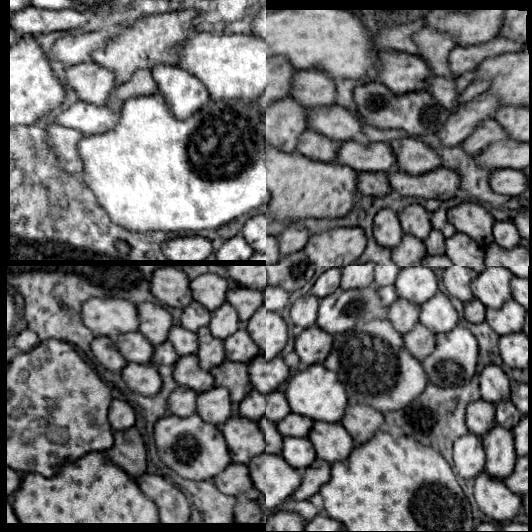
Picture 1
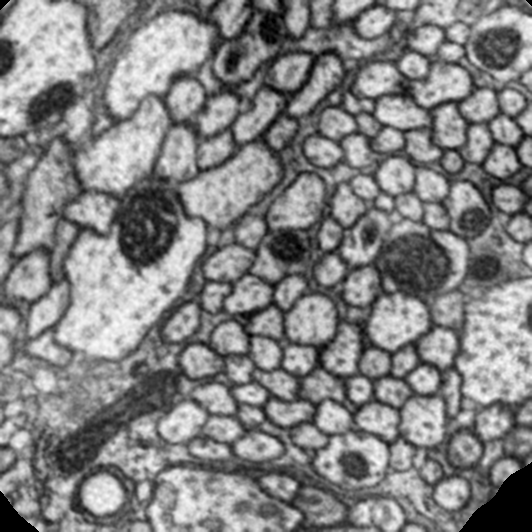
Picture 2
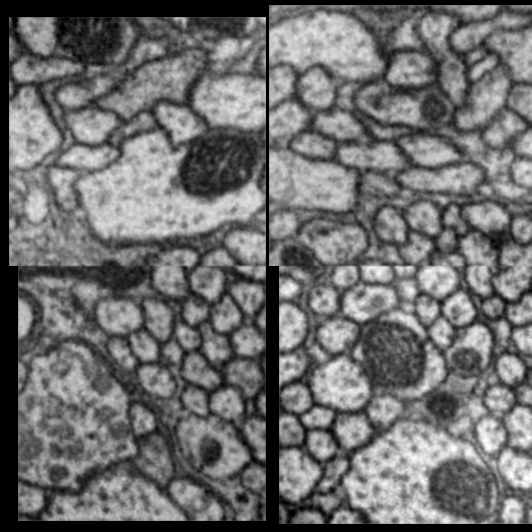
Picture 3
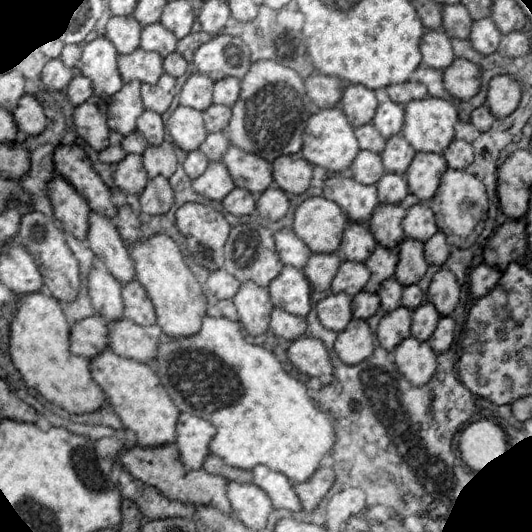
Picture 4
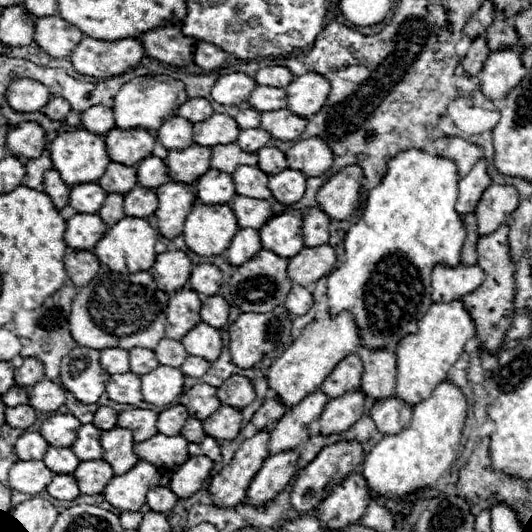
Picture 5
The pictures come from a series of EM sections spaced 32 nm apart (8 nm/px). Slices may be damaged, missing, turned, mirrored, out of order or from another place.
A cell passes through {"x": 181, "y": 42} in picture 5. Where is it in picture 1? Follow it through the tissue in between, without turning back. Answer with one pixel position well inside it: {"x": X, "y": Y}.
{"x": 130, "y": 452}

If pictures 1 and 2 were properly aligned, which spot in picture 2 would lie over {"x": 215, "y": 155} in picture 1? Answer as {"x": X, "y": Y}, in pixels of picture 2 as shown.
{"x": 145, "y": 239}

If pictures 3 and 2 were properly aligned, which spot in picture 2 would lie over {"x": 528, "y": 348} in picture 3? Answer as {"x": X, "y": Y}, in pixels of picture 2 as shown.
{"x": 505, "y": 170}

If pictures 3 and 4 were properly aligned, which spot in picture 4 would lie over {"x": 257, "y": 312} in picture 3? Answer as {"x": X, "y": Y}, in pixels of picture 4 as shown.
{"x": 328, "y": 253}

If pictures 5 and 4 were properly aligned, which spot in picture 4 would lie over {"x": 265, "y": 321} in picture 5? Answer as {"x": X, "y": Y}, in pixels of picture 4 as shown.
{"x": 214, "y": 247}

